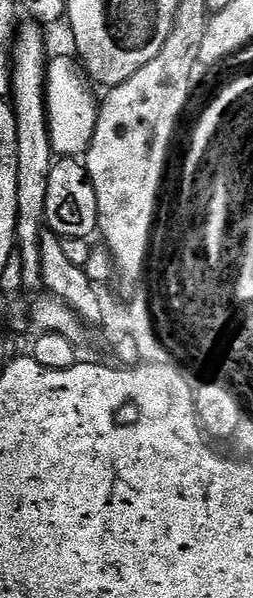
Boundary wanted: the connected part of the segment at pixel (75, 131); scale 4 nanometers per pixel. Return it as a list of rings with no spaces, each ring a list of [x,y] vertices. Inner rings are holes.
[[[54,55],[48,61],[44,84],[52,153],[61,158],[77,158],[86,153],[99,117],[100,103],[91,90],[92,85],[87,70],[81,60],[74,55],[71,56]]]

